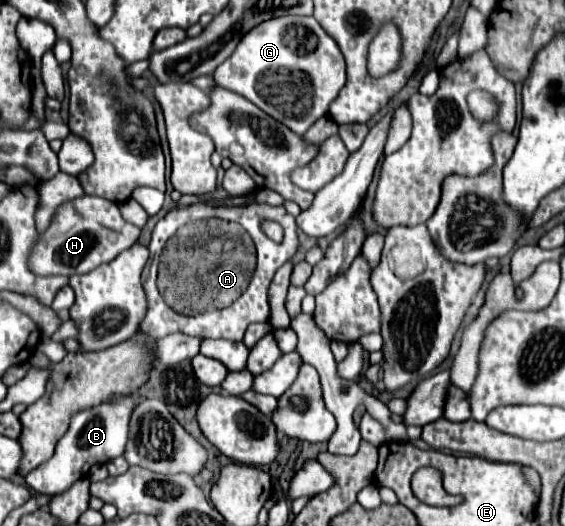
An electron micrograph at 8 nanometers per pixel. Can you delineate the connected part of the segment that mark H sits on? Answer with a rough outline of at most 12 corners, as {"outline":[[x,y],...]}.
{"outline":[[101,196],[63,202],[29,256],[37,276],[87,274],[139,238]]}

